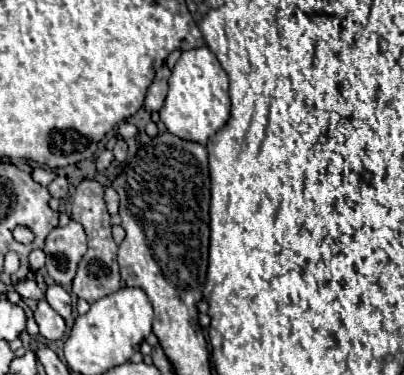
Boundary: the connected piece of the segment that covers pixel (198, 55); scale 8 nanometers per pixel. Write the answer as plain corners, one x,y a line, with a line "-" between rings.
207,45
183,51
169,77
169,93
165,97
165,105
159,111
161,121
173,135
205,145
207,139
215,135
215,131
219,131
229,119
231,103
227,89
227,73

